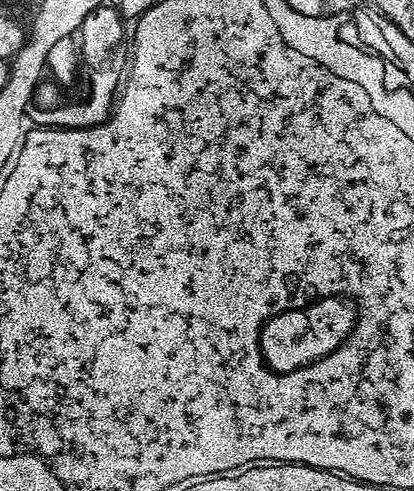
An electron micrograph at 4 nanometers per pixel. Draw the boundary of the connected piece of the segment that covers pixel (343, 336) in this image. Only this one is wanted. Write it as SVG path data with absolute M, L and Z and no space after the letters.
M326 297L270 319L261 332L261 353L273 372L281 375L298 372L341 348L352 337L356 325L356 307L350 301Z

